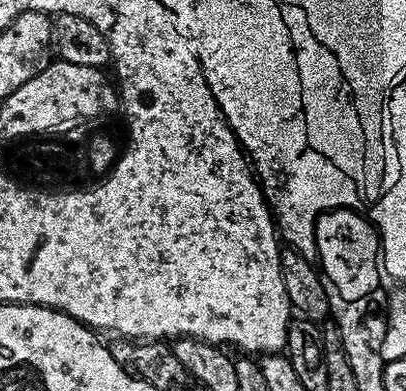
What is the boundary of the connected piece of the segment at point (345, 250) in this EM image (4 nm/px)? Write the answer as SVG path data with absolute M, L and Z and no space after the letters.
M338 208L323 212L315 221L315 243L321 247L323 260L331 278L337 282L345 298L359 298L373 288L375 272L375 236L367 224L361 222L362 213L354 209Z

